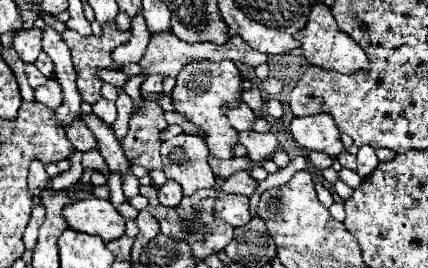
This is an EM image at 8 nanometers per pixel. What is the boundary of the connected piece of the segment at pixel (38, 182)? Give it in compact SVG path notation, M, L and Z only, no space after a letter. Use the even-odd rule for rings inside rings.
M31 160L31 166L29 166L29 190L31 190L31 194L39 196L39 192L45 186L45 180L47 180L47 172L43 168L43 162Z

